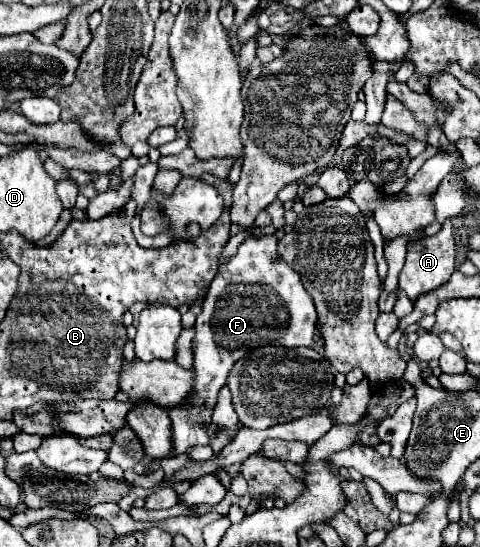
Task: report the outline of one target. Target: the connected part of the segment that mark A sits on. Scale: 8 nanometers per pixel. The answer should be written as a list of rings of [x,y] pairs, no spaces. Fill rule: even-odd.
[[[447,218],[435,236],[417,240],[417,244],[413,244],[413,248],[407,248],[405,266],[399,274],[399,288],[403,288],[405,294],[411,300],[415,300],[419,294],[425,294],[425,292],[445,284],[453,272],[455,272],[455,238],[453,238],[453,222],[451,222],[451,218]]]

